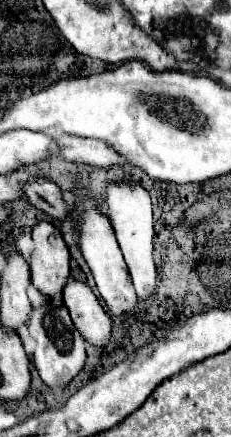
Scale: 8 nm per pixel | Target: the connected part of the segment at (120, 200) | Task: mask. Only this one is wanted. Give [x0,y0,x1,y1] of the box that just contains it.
[107,182,157,298]

